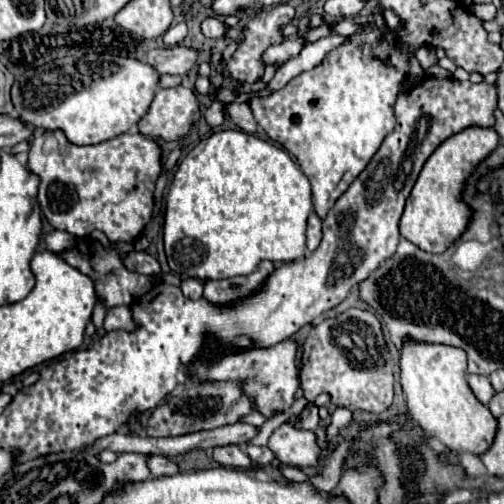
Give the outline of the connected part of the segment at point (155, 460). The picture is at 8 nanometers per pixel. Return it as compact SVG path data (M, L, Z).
M148 454L148 468L152 472L152 476L172 476L178 472L178 466L160 454Z

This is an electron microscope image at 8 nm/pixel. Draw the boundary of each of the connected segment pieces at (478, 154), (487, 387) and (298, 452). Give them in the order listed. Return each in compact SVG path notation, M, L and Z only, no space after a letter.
M464 128L464 132L456 132L456 136L444 140L444 144L440 144L436 152L432 152L432 156L424 162L424 168L420 170L420 176L406 200L406 208L400 218L400 234L418 248L422 248L424 252L444 252L448 246L452 246L460 238L470 220L470 208L460 200L462 184L474 172L476 164L484 160L496 146L498 146L498 134L494 128Z
M472 374L472 376L468 376L468 384L470 384L474 396L476 396L482 404L488 404L488 402L492 400L492 396L494 396L494 388L492 388L492 384L490 384L490 380L488 380L486 376Z
M290 416L280 428L276 428L268 440L274 456L288 466L318 466L320 446L312 430L296 428L298 416Z

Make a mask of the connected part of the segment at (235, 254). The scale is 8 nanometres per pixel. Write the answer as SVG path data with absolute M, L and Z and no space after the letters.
M242 130L214 132L186 154L170 182L164 212L164 250L168 266L180 276L222 280L252 274L262 260L298 260L306 250L306 218L310 212L310 182L288 152Z

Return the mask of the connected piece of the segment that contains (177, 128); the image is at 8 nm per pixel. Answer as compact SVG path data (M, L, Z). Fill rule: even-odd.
M180 84L158 90L148 114L138 122L138 130L150 138L178 140L188 134L198 118L198 94Z

